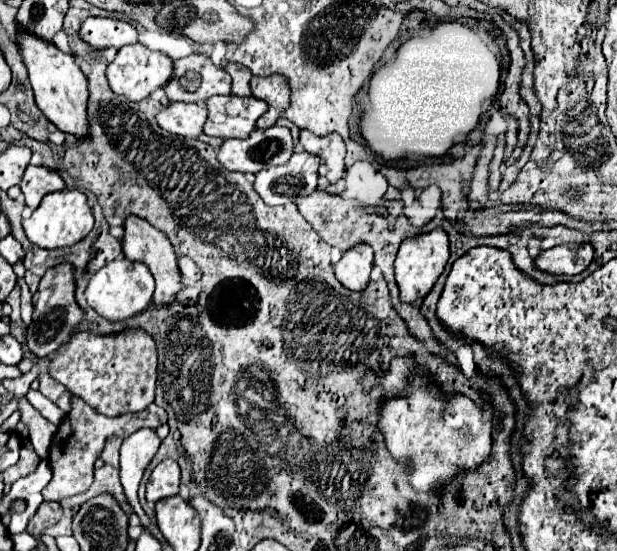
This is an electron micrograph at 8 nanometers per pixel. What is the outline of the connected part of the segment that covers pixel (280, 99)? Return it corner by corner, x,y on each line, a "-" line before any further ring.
254,76
250,80
250,86
252,86
252,96
258,96
270,104
268,112
262,114
262,118
258,120
258,128
274,126
276,120
282,116
282,112
290,106
290,86
286,84
286,76

